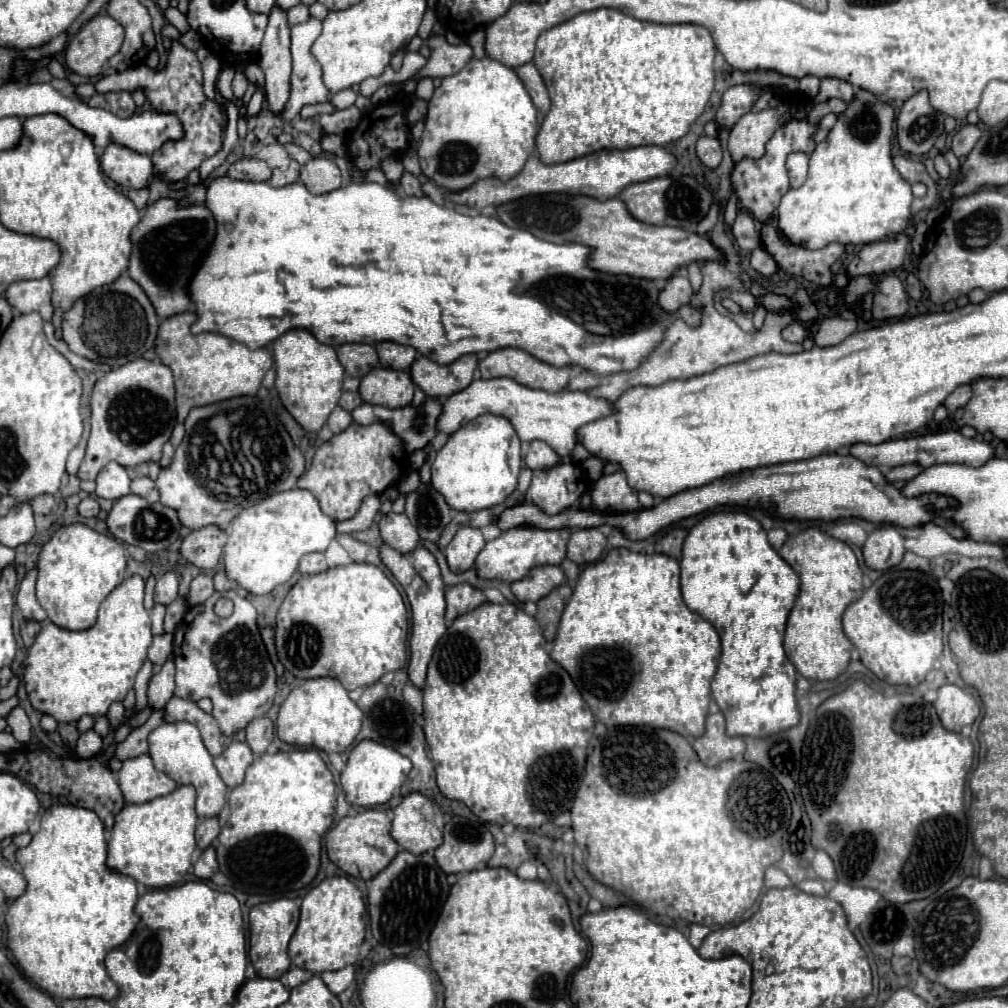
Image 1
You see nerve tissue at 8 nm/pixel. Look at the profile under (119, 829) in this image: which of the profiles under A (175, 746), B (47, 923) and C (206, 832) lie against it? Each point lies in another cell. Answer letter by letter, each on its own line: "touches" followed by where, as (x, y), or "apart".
A: touches (195, 796)
B: touches (111, 869)
C: touches (194, 835)

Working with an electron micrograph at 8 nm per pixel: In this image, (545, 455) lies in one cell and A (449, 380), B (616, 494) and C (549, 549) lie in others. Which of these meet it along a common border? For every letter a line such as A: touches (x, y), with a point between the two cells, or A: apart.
A: apart
B: apart
C: apart

